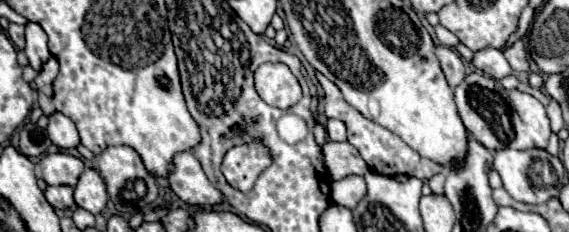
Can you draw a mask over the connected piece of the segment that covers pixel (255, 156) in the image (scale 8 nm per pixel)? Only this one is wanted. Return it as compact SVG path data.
M256 139L228 149L228 153L222 159L222 173L234 189L246 193L254 187L258 175L270 163L272 163L272 153L268 153L264 141Z

